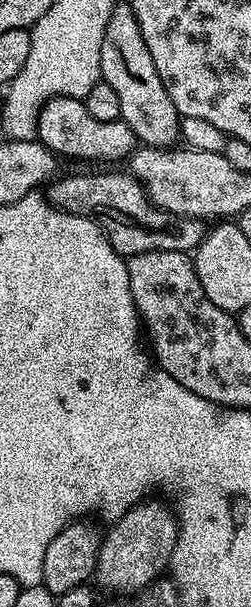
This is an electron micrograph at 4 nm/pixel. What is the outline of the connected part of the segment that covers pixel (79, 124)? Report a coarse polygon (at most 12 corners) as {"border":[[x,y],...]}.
{"border":[[52,98],[36,141],[62,159],[124,163],[139,145],[120,118]]}

